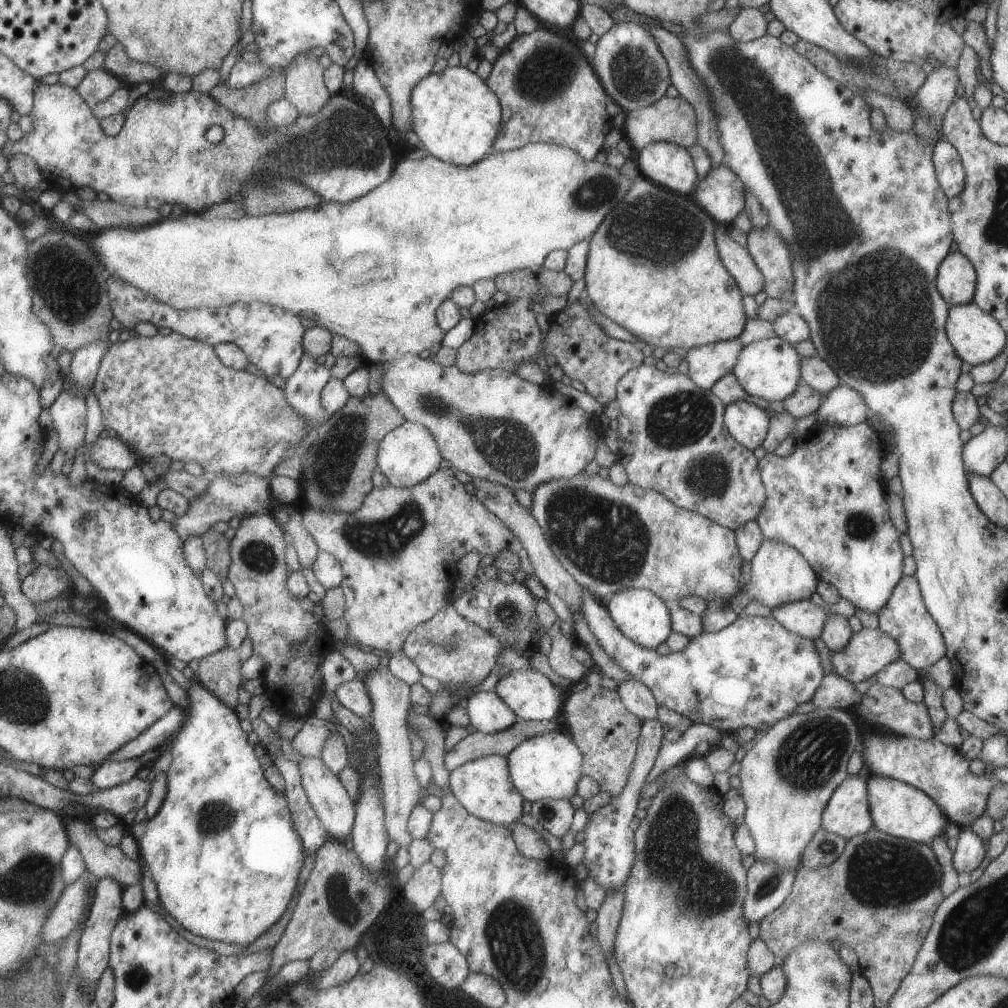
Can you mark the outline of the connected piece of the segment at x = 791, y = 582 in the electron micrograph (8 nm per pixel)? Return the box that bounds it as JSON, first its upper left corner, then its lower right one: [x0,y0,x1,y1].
[727,539,819,614]

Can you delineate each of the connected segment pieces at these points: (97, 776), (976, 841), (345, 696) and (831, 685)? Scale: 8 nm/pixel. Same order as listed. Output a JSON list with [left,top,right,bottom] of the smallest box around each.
[[89,758,144,790],[952,827,986,872],[335,678,373,719],[810,671,861,709]]

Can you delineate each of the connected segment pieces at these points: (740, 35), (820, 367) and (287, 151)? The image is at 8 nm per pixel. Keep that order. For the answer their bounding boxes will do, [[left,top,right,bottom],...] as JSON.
[[726,9,767,43],[799,354,840,396],[2,82,395,214]]

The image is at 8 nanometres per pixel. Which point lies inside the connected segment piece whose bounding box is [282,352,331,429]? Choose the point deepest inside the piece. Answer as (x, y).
(302, 389)

